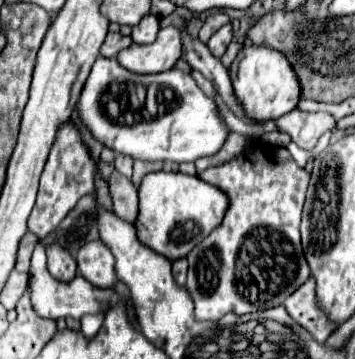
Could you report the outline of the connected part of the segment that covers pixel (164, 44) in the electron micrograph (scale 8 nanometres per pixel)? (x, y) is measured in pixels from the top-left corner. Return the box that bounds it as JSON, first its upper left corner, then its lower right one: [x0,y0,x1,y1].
[116,26,182,74]

